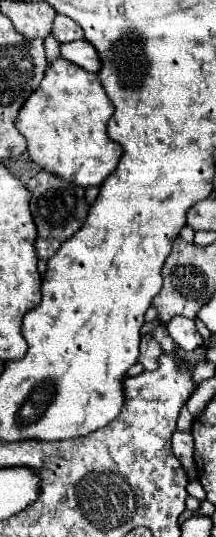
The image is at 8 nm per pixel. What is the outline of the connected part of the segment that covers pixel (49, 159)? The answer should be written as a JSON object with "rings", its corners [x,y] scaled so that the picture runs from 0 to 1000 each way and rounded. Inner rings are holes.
{"rings":[[[264,106],[218,125],[190,158],[97,199],[79,236],[125,255],[125,281],[171,307],[375,348],[421,348],[468,345],[542,311],[551,289],[569,289],[569,274],[495,251],[505,218],[458,140]]]}

